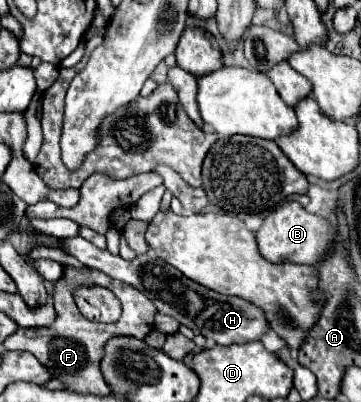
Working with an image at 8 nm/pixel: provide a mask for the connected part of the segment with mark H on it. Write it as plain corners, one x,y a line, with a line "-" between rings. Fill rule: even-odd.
80,236
66,238
64,250
70,256
78,258
84,266
96,268
96,270
108,274
110,278
126,282
126,284
134,286
136,290
144,292
150,298
150,302
158,308
160,314
172,316
180,324
188,326
194,334
202,334
204,338
212,340
214,344
228,346
228,344
236,344
236,342
252,342
252,340
260,340
262,334
268,332
268,322
260,308
248,304
242,298
224,296
224,294
212,292
208,288
202,288
200,284
194,284
184,274
180,274
176,268
172,268
170,264
166,264
164,260
160,260
156,256
150,258
150,254
140,254
134,260
124,260
120,256
110,254
108,250
96,248
94,244
90,244
88,240
84,240

